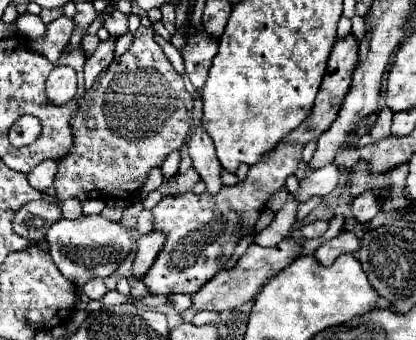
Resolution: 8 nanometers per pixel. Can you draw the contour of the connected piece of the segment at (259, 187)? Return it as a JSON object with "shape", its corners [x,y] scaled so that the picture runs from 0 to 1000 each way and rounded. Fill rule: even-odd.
{"shape":[[[841,100],[827,118],[808,118],[755,318],[740,335],[740,347],[712,382],[702,382],[702,394],[678,406],[668,429],[635,453],[625,476],[596,500],[587,535],[572,535],[567,547],[534,547],[529,571],[514,576],[500,565],[447,565],[428,576],[399,576],[365,612],[370,676],[389,682],[399,706],[370,776],[341,812],[341,829],[361,865],[462,871],[471,865],[471,853],[490,841],[490,829],[500,829],[524,794],[538,788],[538,776],[563,753],[563,729],[582,700],[582,682],[611,671],[625,624],[639,612],[644,582],[678,559],[688,524],[697,512],[712,512],[712,500],[721,494],[731,424],[760,412],[808,347],[817,300],[827,294],[827,265],[837,265],[846,194],[856,194],[856,118]]]}

